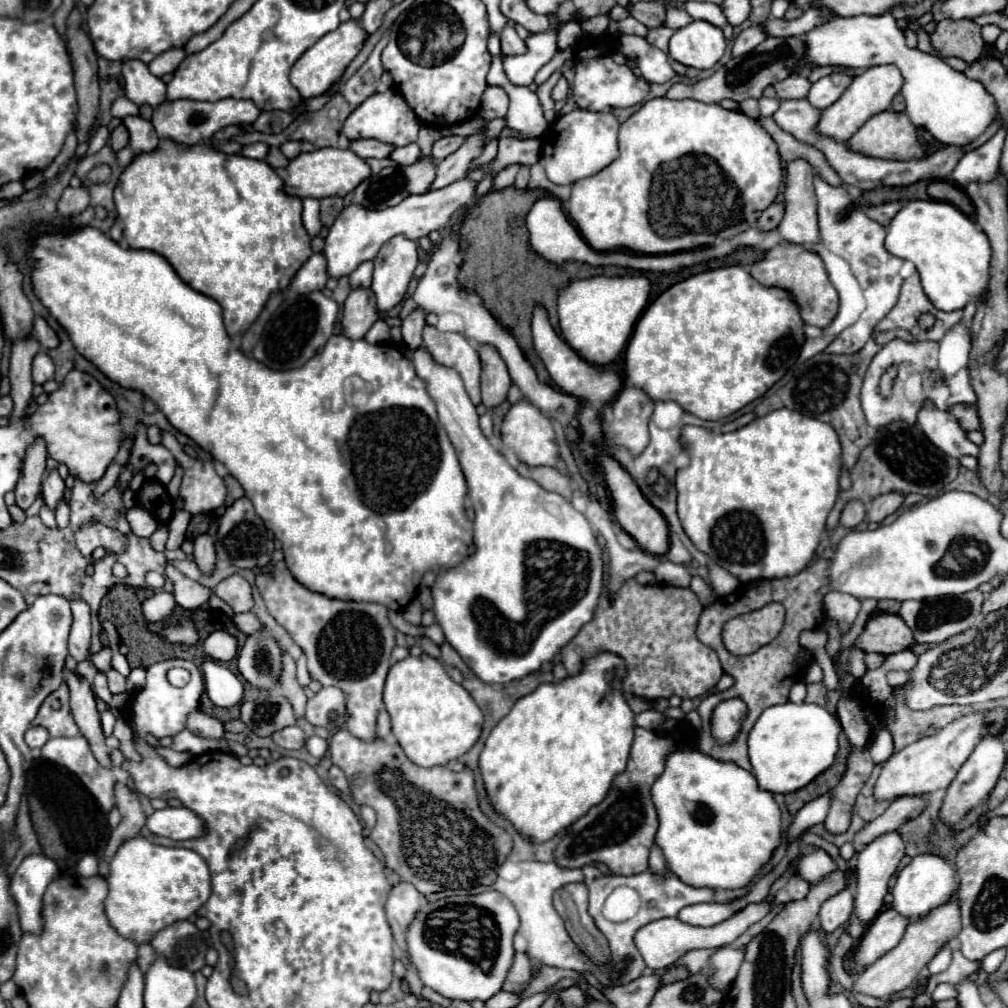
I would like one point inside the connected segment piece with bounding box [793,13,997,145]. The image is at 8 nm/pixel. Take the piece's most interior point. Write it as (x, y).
(954, 109)

